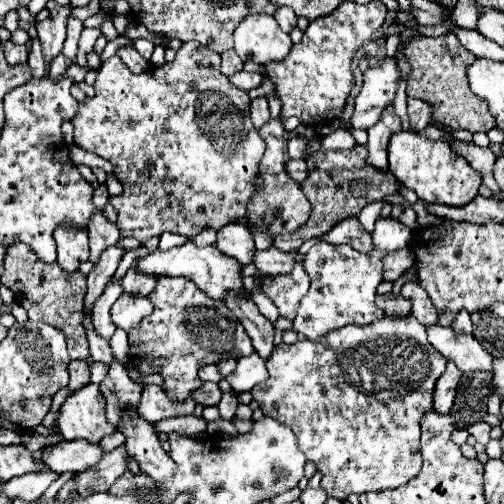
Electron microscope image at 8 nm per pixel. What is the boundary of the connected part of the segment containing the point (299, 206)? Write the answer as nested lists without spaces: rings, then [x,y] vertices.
[[[271,118],[267,124],[263,124],[259,128],[259,136],[267,142],[265,156],[259,164],[259,184],[261,184],[263,192],[259,192],[259,196],[255,196],[247,204],[247,220],[253,222],[253,224],[267,224],[273,234],[293,232],[309,220],[311,204],[309,204],[307,196],[303,194],[301,184],[291,180],[291,176],[287,176],[287,170],[285,170],[285,162],[287,162],[287,132],[285,132],[285,126],[279,118]]]

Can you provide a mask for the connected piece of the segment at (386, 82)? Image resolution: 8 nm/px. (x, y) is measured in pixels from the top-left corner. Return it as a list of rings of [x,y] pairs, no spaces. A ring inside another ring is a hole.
[[[387,58],[381,66],[369,68],[363,74],[363,78],[365,84],[359,96],[355,98],[351,128],[367,130],[379,120],[385,106],[393,102],[393,96],[397,92],[397,80],[399,80],[397,64],[393,58]]]

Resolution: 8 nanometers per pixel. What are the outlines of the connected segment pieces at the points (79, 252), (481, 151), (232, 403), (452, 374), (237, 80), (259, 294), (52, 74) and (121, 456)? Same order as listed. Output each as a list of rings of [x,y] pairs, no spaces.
[[[59,224],[59,230],[55,230],[55,242],[57,242],[57,262],[63,270],[77,270],[83,260],[89,258],[89,236],[85,228],[71,228],[71,224]]]
[[[459,140],[451,142],[451,148],[453,148],[459,156],[463,156],[473,170],[477,170],[477,172],[483,176],[483,184],[493,192],[493,196],[499,196],[499,198],[501,198],[503,192],[499,192],[499,186],[495,184],[495,176],[493,176],[495,154],[493,154],[489,148],[479,148],[479,146],[475,146],[473,142],[465,144],[465,142],[459,142]]]
[[[223,394],[221,402],[219,402],[221,418],[231,420],[231,418],[235,416],[235,408],[237,408],[237,398],[235,398],[235,394]]]
[[[447,360],[447,370],[445,370],[443,376],[437,380],[435,394],[433,394],[433,408],[435,408],[437,412],[449,412],[449,410],[451,410],[461,376],[463,376],[463,374],[459,372],[459,368],[455,368],[455,364],[451,364],[451,362]]]
[[[241,70],[241,72],[233,74],[229,80],[231,80],[231,84],[235,84],[241,90],[253,90],[253,88],[261,86],[263,76],[257,74],[257,72],[245,72],[245,70]]]
[[[260,289],[254,290],[250,297],[253,298],[253,302],[257,304],[257,308],[259,308],[259,312],[263,314],[263,316],[267,316],[271,322],[275,322],[277,318],[279,318],[279,312],[277,312],[277,308],[275,308],[275,304],[263,294],[263,291]]]
[[[59,54],[59,56],[51,62],[51,66],[49,66],[49,78],[59,80],[59,78],[65,74],[65,70],[67,70],[69,66],[71,66],[71,62]]]
[[[125,444],[111,450],[109,454],[103,456],[103,460],[95,468],[89,468],[75,476],[79,494],[87,498],[95,492],[107,492],[109,486],[125,472],[125,468],[129,468],[129,462],[133,460],[135,458],[127,452]]]

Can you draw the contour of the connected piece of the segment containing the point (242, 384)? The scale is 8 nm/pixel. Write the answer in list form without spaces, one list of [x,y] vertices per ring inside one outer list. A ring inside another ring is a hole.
[[[253,352],[247,358],[239,358],[235,371],[226,377],[233,391],[250,391],[255,385],[267,380],[267,368],[265,360],[259,358],[257,352]]]

